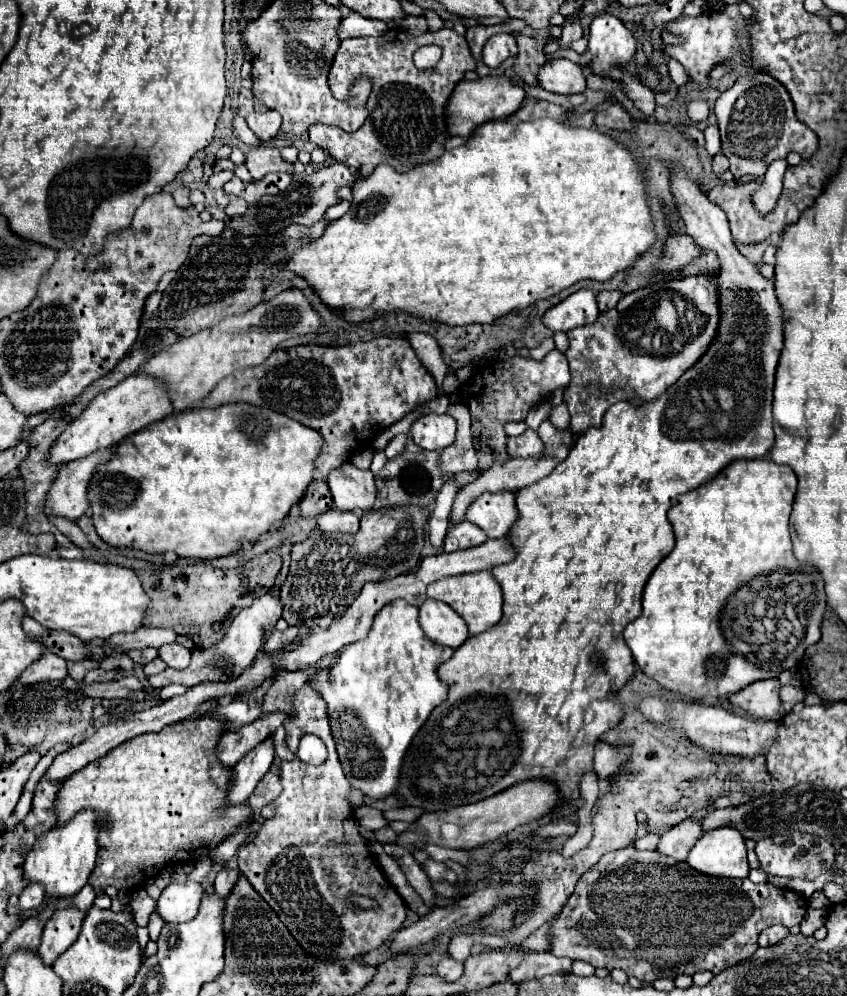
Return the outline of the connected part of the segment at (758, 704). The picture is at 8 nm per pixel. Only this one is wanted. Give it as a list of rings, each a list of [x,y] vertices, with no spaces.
[[[776,678],[752,682],[748,688],[732,694],[728,700],[734,708],[744,710],[748,716],[766,718],[780,714],[780,682]]]

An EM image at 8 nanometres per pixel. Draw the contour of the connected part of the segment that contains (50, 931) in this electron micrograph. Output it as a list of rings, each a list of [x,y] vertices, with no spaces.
[[[66,906],[54,912],[54,916],[46,922],[44,934],[42,934],[42,944],[38,948],[42,960],[50,966],[80,934],[82,922],[84,922],[86,912],[78,910],[76,906]]]

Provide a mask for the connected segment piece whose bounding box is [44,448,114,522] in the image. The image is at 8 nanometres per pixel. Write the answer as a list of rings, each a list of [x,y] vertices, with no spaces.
[[[112,448],[98,450],[86,458],[74,460],[58,468],[58,476],[48,490],[46,508],[48,516],[62,516],[68,520],[78,520],[82,514],[88,512],[88,482],[98,464],[104,464],[112,456]]]

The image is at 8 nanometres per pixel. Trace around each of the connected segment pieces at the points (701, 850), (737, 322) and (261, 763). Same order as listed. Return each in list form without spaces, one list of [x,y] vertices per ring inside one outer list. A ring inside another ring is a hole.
[[[728,826],[708,830],[690,850],[686,862],[702,874],[720,878],[746,878],[750,872],[744,836]]]
[[[674,164],[674,168],[672,168],[670,192],[676,200],[680,216],[684,218],[684,232],[688,236],[692,236],[694,242],[700,248],[714,250],[720,258],[722,266],[720,266],[720,276],[718,276],[718,288],[720,288],[720,328],[718,328],[718,336],[710,344],[708,352],[692,366],[692,376],[690,376],[690,370],[688,370],[660,398],[656,398],[652,402],[646,402],[640,408],[634,408],[628,402],[618,402],[618,404],[610,406],[604,420],[602,420],[602,426],[600,428],[588,428],[584,432],[584,436],[578,436],[576,444],[572,446],[572,450],[570,450],[570,454],[564,462],[560,462],[546,478],[538,480],[532,486],[526,486],[526,488],[518,490],[516,502],[518,502],[520,518],[510,528],[510,544],[512,544],[512,548],[516,548],[516,556],[514,556],[512,562],[492,568],[492,576],[496,578],[496,582],[502,586],[502,592],[504,592],[504,616],[492,630],[486,630],[484,634],[478,634],[478,636],[470,636],[460,648],[454,650],[454,654],[448,662],[440,664],[438,678],[442,680],[442,684],[448,686],[450,692],[448,692],[448,700],[442,702],[438,708],[434,708],[430,718],[418,730],[418,734],[416,734],[418,740],[416,738],[412,740],[412,744],[410,744],[406,756],[404,756],[404,764],[402,764],[402,770],[400,770],[400,784],[394,792],[394,796],[406,808],[422,808],[424,812],[440,812],[440,810],[448,810],[448,808],[456,808],[456,806],[462,806],[462,804],[484,800],[484,798],[488,798],[496,792],[502,792],[504,788],[510,788],[512,784],[532,780],[532,778],[552,780],[556,784],[556,788],[560,788],[560,796],[564,796],[564,804],[560,804],[560,808],[556,808],[556,812],[570,814],[574,808],[578,808],[580,778],[586,772],[592,770],[594,744],[600,740],[600,736],[604,732],[616,728],[616,724],[620,724],[620,720],[624,718],[624,706],[620,704],[620,700],[616,700],[616,694],[618,694],[620,688],[626,686],[628,680],[634,678],[634,666],[636,664],[634,664],[634,656],[626,648],[622,632],[632,620],[636,620],[642,614],[644,584],[650,578],[652,570],[660,564],[660,560],[666,558],[674,548],[674,532],[672,532],[672,526],[666,518],[668,510],[678,502],[680,494],[690,492],[690,490],[698,488],[700,484],[712,480],[732,460],[762,458],[774,444],[772,388],[774,388],[776,364],[778,364],[780,350],[782,350],[782,344],[784,344],[782,308],[780,308],[778,298],[774,294],[774,282],[762,278],[758,268],[752,262],[748,262],[736,250],[736,246],[732,244],[726,214],[706,198],[702,188],[684,174],[680,164]]]
[[[268,736],[264,742],[260,742],[254,750],[250,750],[236,766],[228,788],[228,806],[246,802],[248,796],[254,792],[256,784],[264,778],[264,774],[270,770],[270,764],[274,760],[274,740]]]

